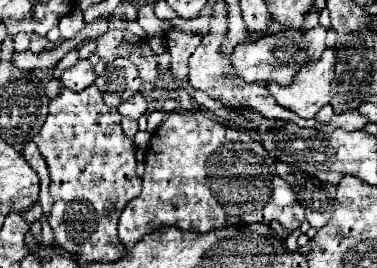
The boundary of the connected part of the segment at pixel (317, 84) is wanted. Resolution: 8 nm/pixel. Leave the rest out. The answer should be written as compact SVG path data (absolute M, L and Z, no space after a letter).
M325 49L321 59L303 65L291 85L265 83L277 105L293 111L303 119L315 117L315 113L327 105L329 85L335 73L335 49Z

